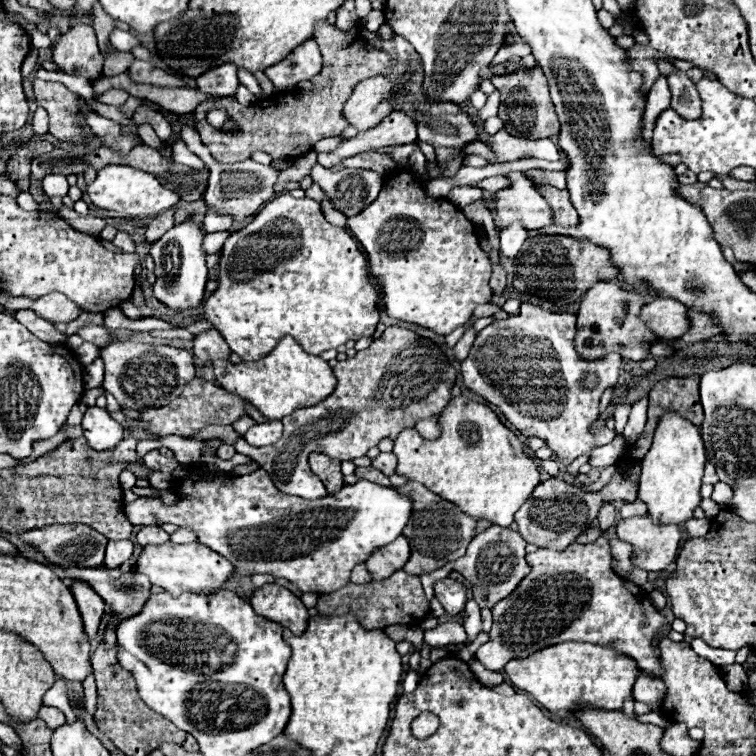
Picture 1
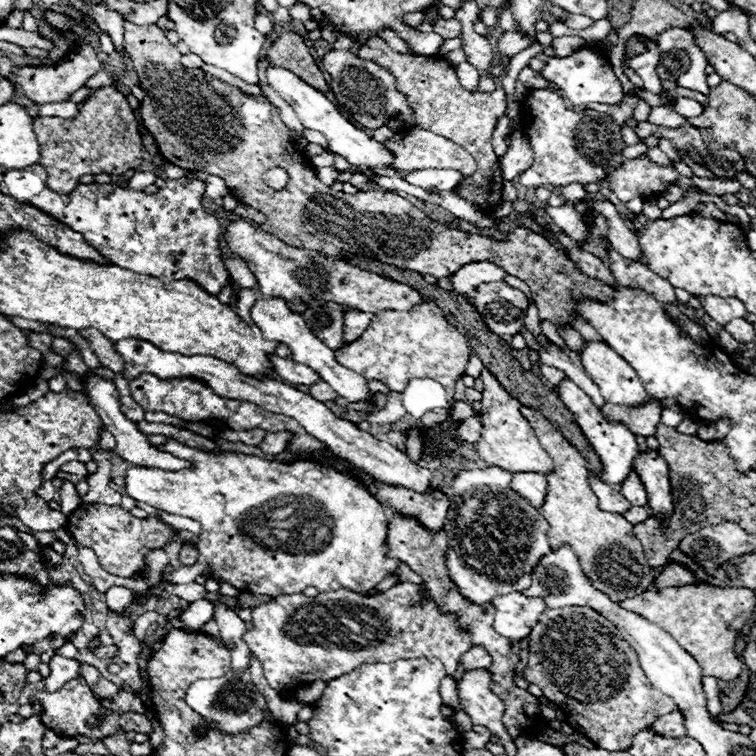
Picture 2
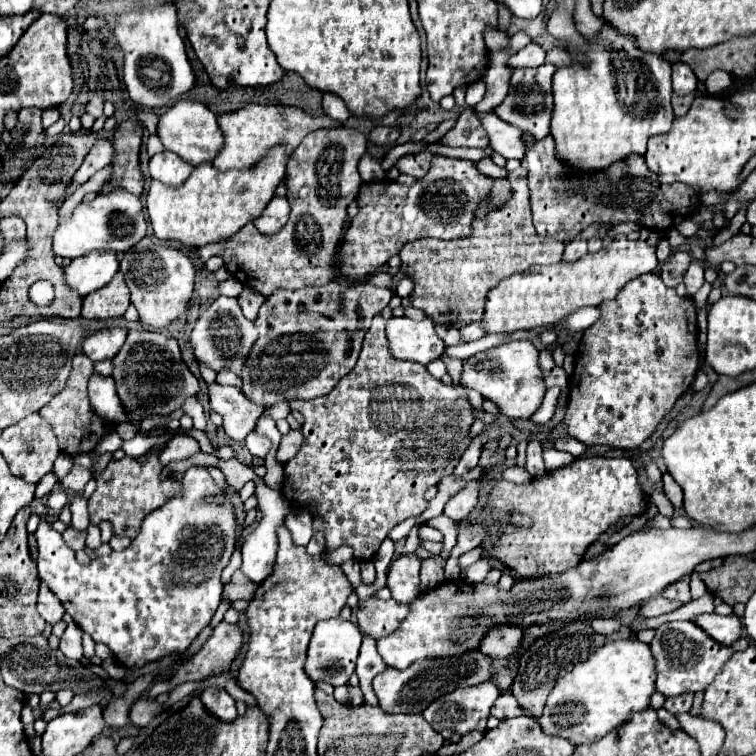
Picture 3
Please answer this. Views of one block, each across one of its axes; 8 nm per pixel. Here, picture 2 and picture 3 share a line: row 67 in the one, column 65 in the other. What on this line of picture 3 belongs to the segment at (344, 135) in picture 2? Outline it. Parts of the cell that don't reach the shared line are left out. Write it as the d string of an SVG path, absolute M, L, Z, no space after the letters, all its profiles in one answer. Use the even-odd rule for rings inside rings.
M90 252L74 258L66 268L66 282L80 296L86 296L102 286L106 286L118 272L120 262L116 252Z

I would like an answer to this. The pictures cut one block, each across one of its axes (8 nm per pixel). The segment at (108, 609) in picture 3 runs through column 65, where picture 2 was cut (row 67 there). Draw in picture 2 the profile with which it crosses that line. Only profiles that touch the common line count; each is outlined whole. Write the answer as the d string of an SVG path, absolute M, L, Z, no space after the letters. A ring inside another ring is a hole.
M580 48L576 50L574 54L566 56L566 58L560 58L560 60L550 60L542 72L540 72L546 80L554 82L556 86L560 86L570 102L576 106L576 104L588 104L588 102L600 102L600 104L618 104L620 100L623 100L625 93L618 82L618 78L614 76L612 68L608 68L606 64L606 58L602 54L594 54L592 50L586 50L586 48Z

